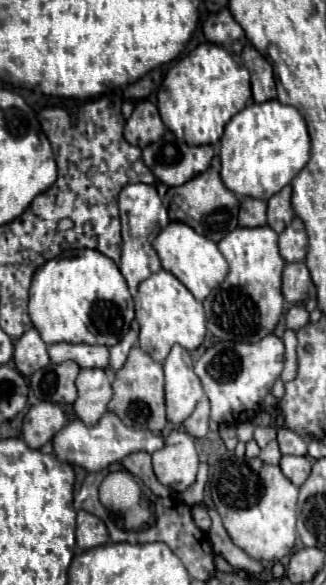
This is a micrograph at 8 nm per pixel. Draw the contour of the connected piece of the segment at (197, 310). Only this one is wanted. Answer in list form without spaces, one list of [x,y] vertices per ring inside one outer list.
[[[159,270],[139,284],[135,298],[135,314],[141,326],[139,342],[141,348],[151,354],[157,362],[163,362],[173,344],[181,344],[187,350],[195,350],[205,338],[205,310],[199,300],[167,270]]]

